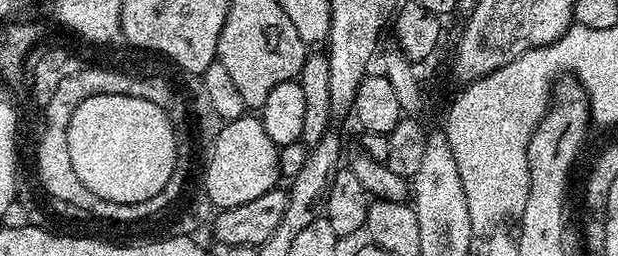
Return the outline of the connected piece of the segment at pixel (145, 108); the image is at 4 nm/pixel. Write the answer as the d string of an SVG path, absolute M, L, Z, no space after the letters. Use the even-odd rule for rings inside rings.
M127 94L84 100L68 124L68 156L72 156L76 176L109 202L132 204L156 196L168 184L177 155L170 117L156 104Z

